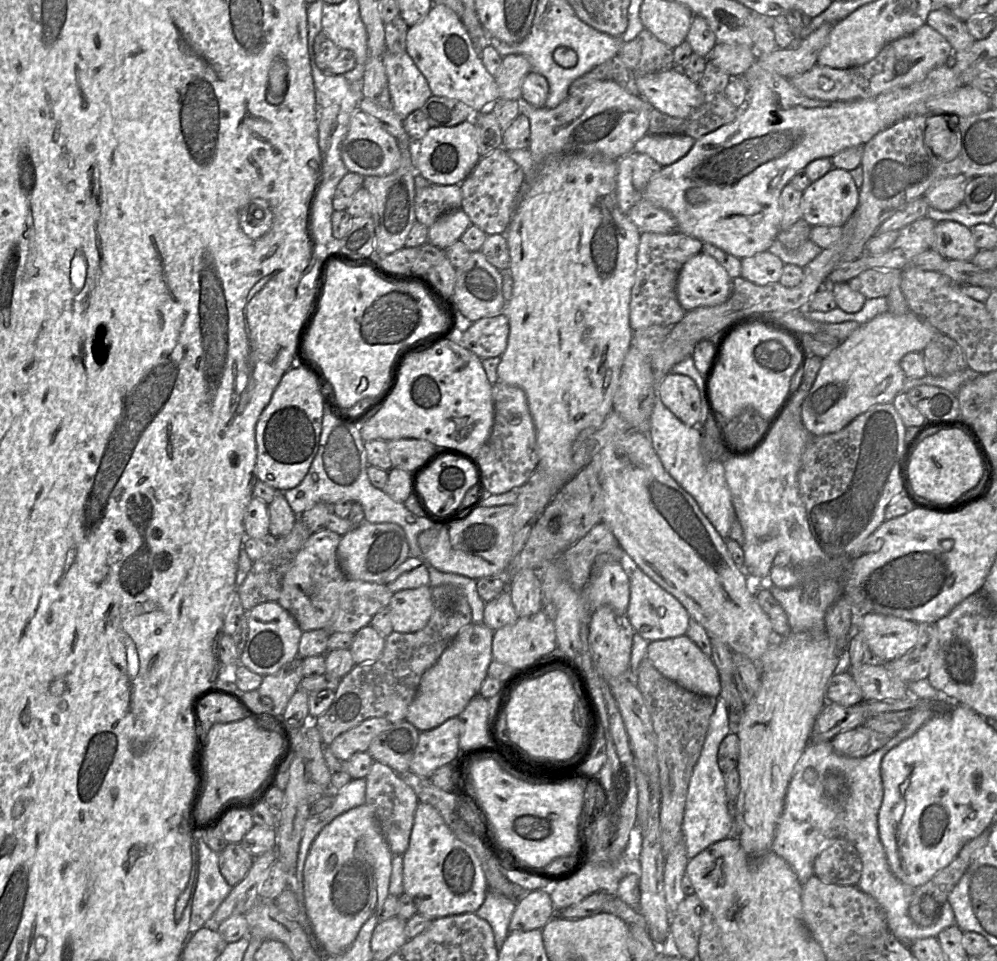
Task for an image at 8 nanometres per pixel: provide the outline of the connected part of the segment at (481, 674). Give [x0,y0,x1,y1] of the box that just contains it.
[406,622,494,732]

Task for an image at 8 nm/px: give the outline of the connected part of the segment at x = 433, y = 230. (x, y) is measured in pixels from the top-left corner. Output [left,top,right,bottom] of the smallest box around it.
[428,209,471,249]

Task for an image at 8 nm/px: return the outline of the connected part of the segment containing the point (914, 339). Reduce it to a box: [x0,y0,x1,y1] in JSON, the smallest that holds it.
[801,312,937,436]

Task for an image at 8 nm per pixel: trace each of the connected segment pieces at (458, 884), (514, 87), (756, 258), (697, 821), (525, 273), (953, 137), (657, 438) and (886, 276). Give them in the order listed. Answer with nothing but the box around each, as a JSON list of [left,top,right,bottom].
[[403,802,488,919],[493,54,530,99],[741,250,784,285],[683,697,735,859],[498,148,641,492],[924,114,961,161],[649,398,736,540],[848,268,901,299]]

